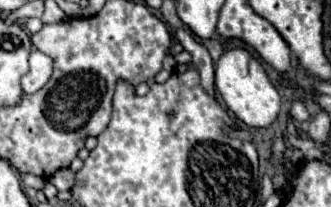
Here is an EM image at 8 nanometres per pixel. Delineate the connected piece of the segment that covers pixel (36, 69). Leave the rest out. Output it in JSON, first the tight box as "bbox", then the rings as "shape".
{"bbox":[22,50,54,94],"shape":[[[34,50],[34,52],[30,54],[30,72],[22,78],[22,90],[24,90],[26,94],[38,92],[38,90],[44,88],[46,82],[50,80],[52,70],[54,70],[52,58],[48,58],[48,56],[46,56],[44,52],[40,52],[40,50]]]}

